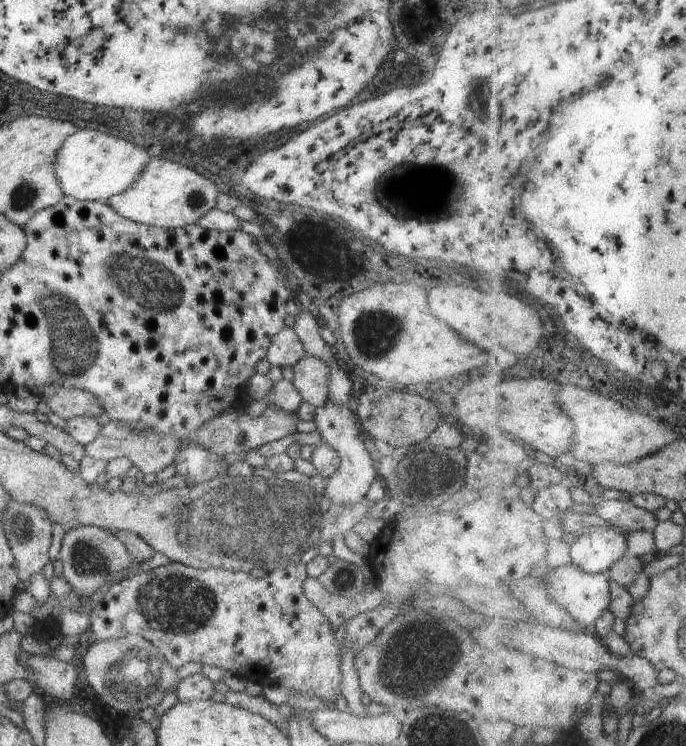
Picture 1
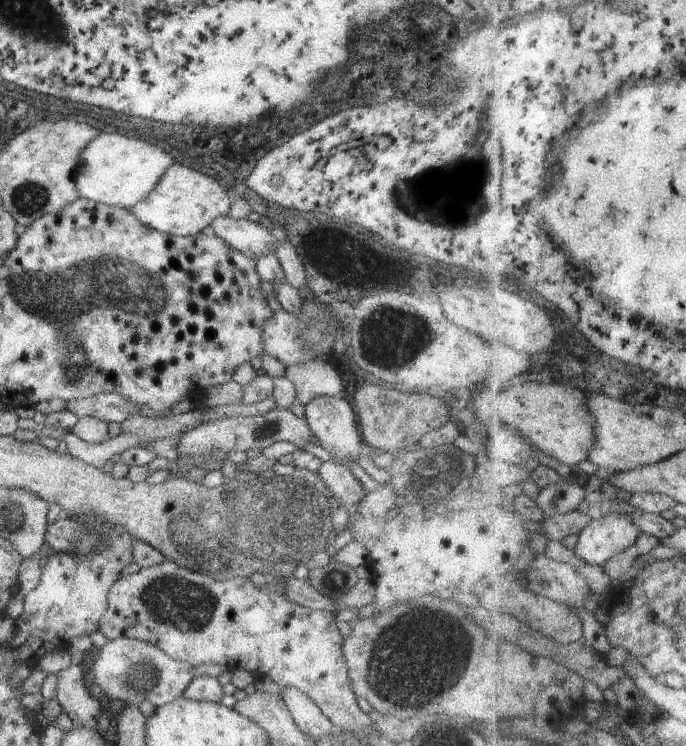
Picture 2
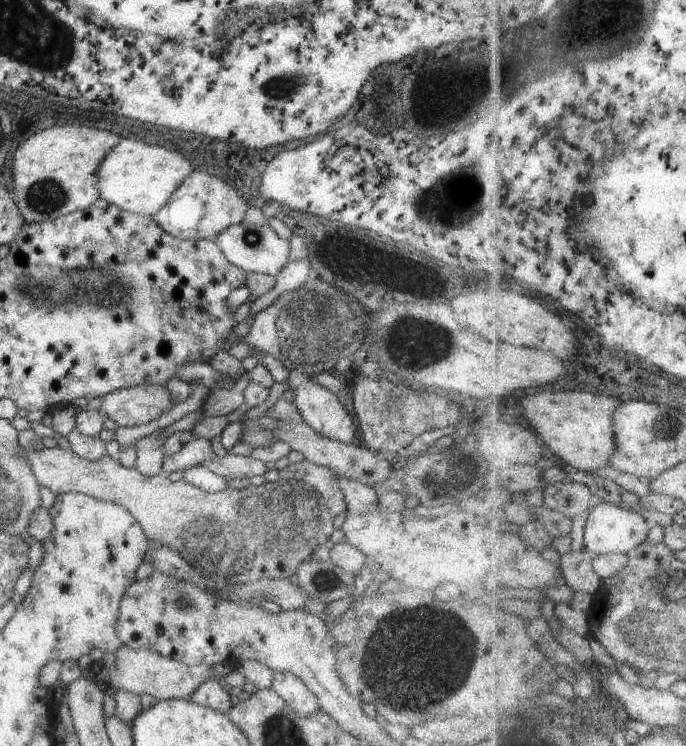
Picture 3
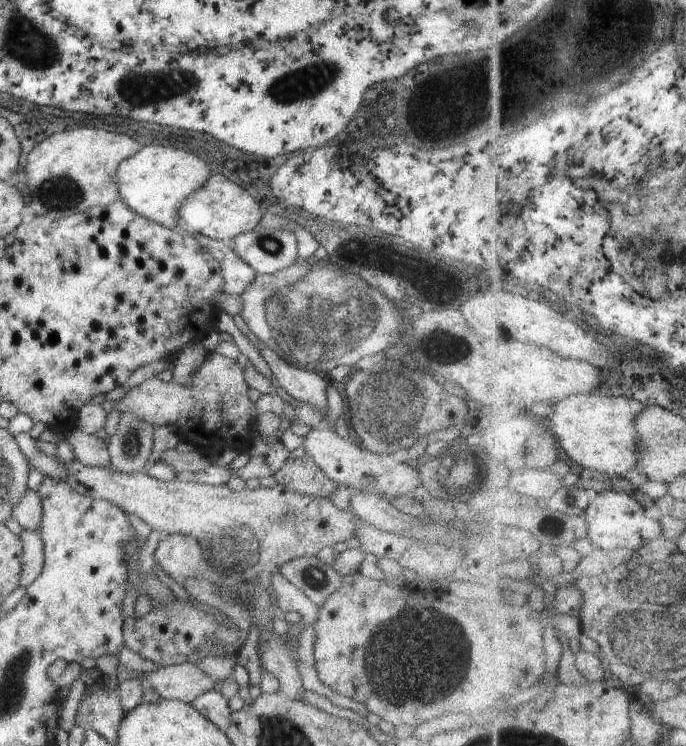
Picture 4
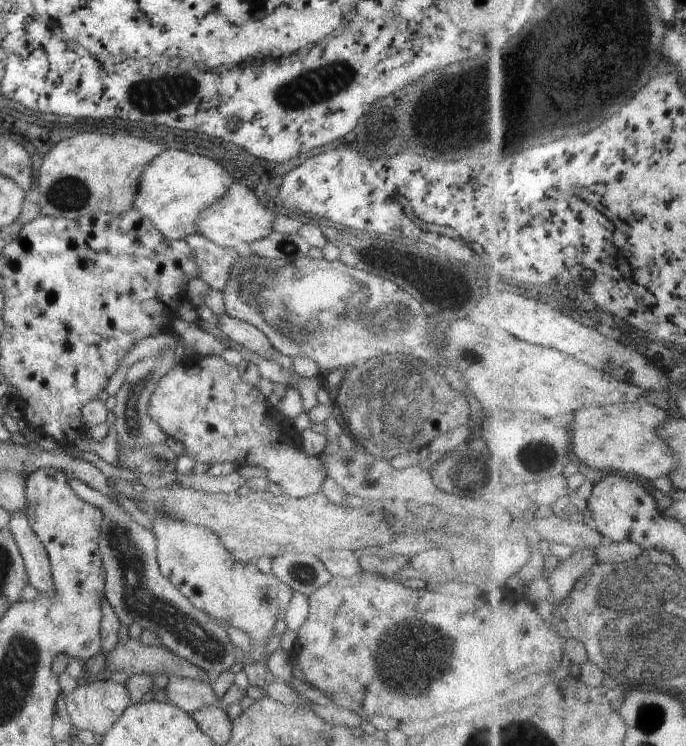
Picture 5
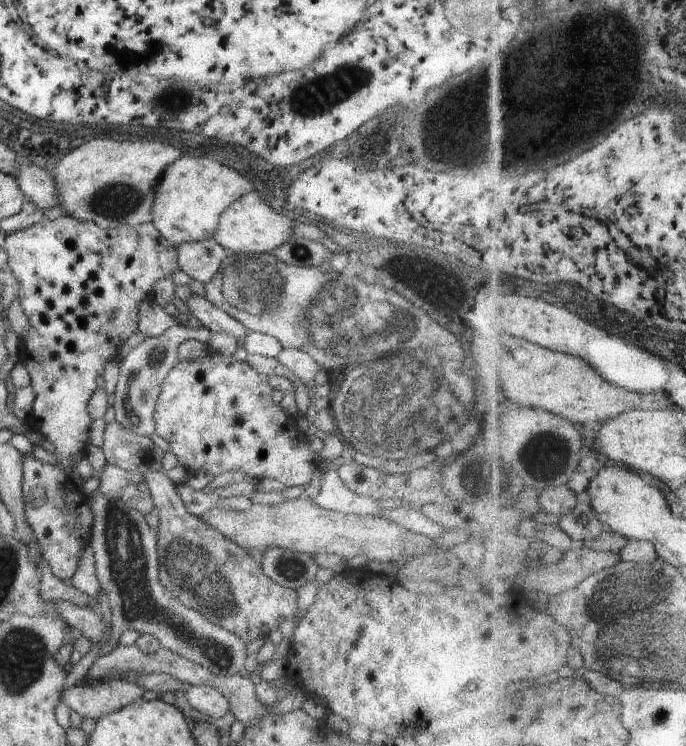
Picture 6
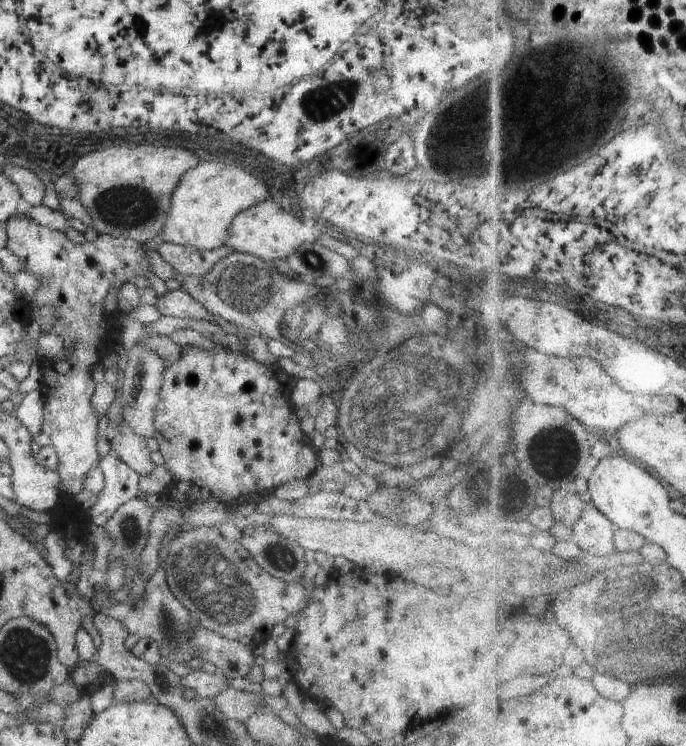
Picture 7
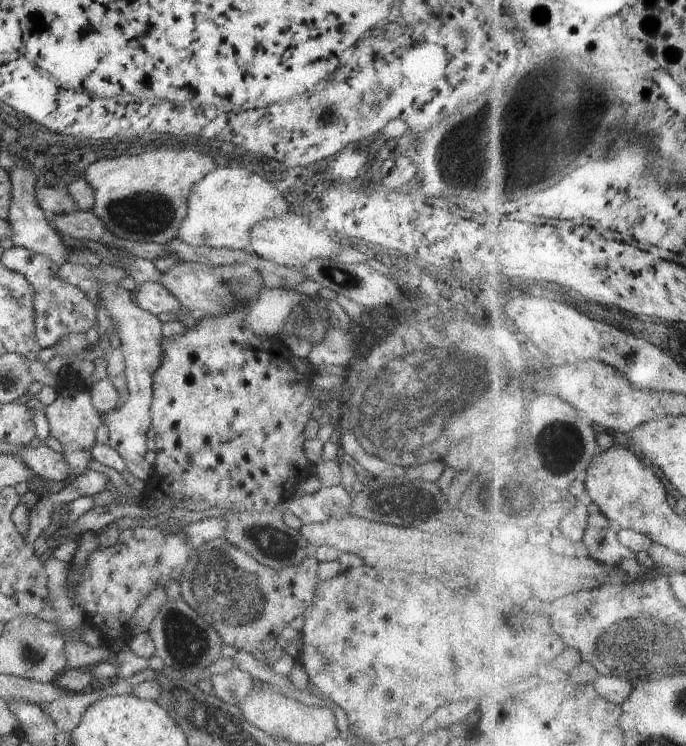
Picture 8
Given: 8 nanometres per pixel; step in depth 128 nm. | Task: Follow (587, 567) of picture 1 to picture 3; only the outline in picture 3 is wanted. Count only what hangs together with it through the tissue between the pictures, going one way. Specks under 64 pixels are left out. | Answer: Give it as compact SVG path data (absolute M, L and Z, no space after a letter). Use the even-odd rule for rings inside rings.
M603 502L591 509L585 527L584 548L590 550L593 555L610 553L629 555L636 546L648 540L652 523L644 518L640 510L631 512L624 509L623 505L610 503L612 502Z

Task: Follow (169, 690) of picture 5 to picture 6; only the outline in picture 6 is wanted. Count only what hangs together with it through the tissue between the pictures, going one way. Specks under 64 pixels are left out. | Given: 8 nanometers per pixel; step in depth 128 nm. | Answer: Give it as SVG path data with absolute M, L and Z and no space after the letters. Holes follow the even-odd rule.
M192 685L181 693L180 704L188 713L196 713L211 721L226 716L231 711L228 700L214 688Z

